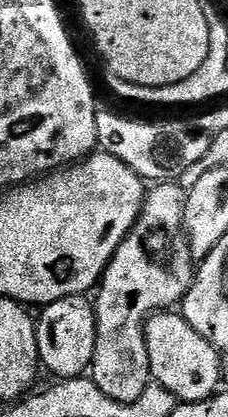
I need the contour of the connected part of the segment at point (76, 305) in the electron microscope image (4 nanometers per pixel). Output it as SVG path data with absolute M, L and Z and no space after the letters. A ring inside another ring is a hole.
M83 295L67 296L39 309L34 333L38 342L40 363L60 380L75 380L91 369L96 345L96 309Z

